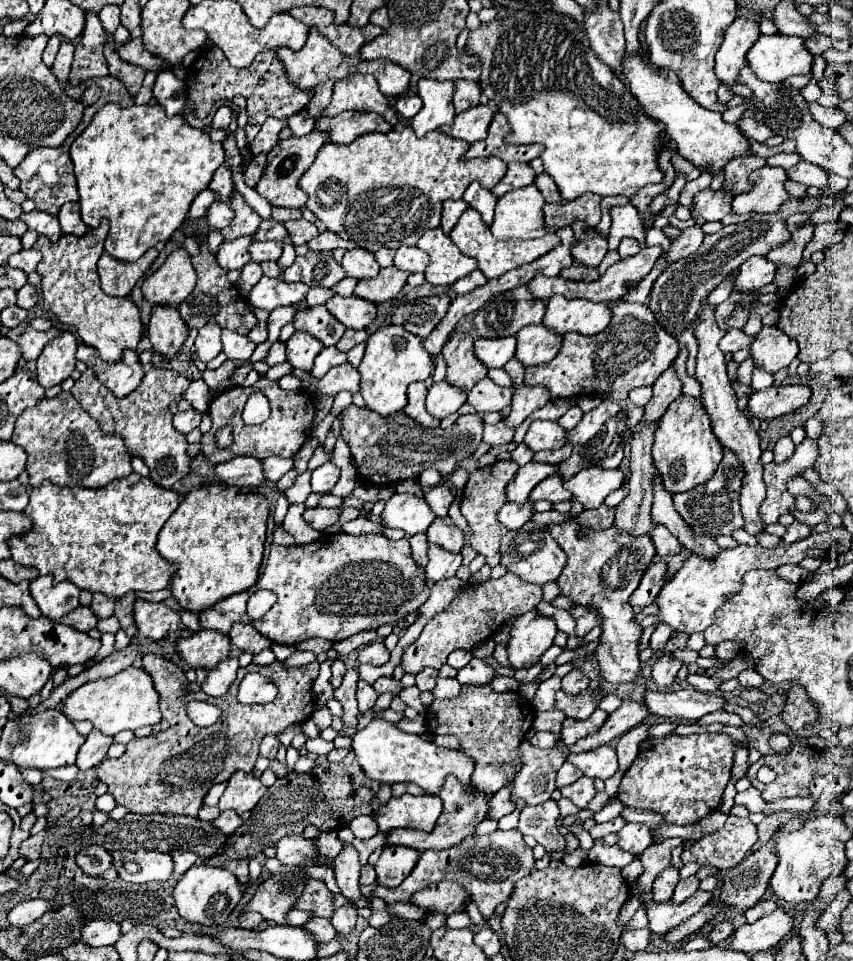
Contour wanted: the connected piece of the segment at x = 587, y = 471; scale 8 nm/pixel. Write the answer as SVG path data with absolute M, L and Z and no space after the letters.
M601 466L583 468L579 474L575 474L571 480L565 482L567 490L575 496L577 502L581 502L585 508L597 508L605 502L605 498L621 488L625 484L625 474L615 470L605 470Z

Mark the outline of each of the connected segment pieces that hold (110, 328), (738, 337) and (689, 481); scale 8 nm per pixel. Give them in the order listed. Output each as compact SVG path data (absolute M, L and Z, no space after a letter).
M103 220L99 228L89 230L83 238L63 234L55 244L39 236L35 248L43 254L37 272L43 276L41 290L47 310L51 310L63 324L77 330L81 340L99 352L101 360L121 360L123 350L135 350L141 336L143 324L139 308L129 298L113 298L101 290L97 276L97 260L103 254L103 242L109 232L109 220Z
M731 328L731 330L727 330L727 334L721 338L719 348L721 348L721 352L725 352L725 354L735 354L737 350L751 346L753 340L755 340L755 336L749 336L749 334L745 334L743 330Z
M681 394L675 402L671 402L671 406L659 418L655 430L653 462L663 478L663 486L671 494L675 494L675 492L687 492L707 482L707 478L715 472L715 466L721 462L721 456L723 448L719 446L715 434L711 434L711 422L707 418L707 412L703 410L701 400Z

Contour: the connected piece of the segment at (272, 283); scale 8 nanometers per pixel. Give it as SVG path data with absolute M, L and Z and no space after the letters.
M263 276L253 286L249 300L255 308L265 308L271 312L277 306L291 306L305 300L307 290L309 290L307 284L287 284L285 280L279 280L279 278L271 280Z

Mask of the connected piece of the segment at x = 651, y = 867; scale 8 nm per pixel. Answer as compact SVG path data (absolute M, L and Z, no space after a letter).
M673 838L673 840L665 840L663 844L653 844L651 848L647 848L641 854L641 864L645 868L645 872L637 878L637 886L639 886L639 900L643 900L645 892L651 890L651 884L655 880L655 876L665 870L671 864L671 850L675 846L679 846L681 840Z

